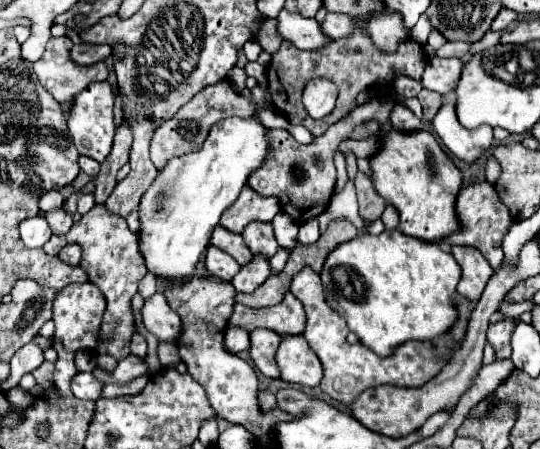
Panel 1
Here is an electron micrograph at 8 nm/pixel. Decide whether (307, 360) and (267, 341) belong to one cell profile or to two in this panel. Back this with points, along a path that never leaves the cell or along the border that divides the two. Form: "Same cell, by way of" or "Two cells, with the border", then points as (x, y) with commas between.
Two cells, with the border (281, 379), (280, 369), (278, 368), (277, 361), (275, 361), (275, 351), (278, 351), (279, 343), (281, 343), (283, 336)

